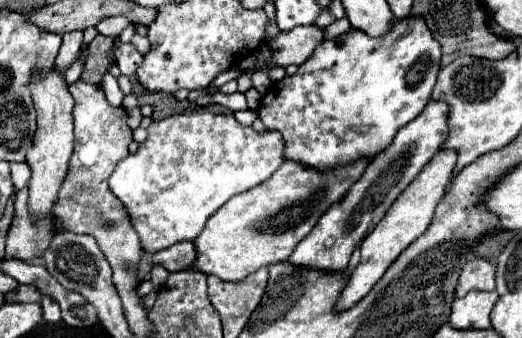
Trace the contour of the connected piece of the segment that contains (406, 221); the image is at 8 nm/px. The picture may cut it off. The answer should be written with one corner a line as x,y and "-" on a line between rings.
443,150
439,152
423,170
421,174
409,184
409,188
405,188
405,192
395,200
395,204
387,210
385,218
373,228
373,232
363,240
361,244
361,262
359,266
351,272
349,284
345,286
343,294
337,300
337,308
345,310
351,308
353,304
357,304
377,282
379,278
385,274
385,270
389,268
389,264
419,236
427,230
427,226
433,220
433,212
439,204
439,200
445,194
447,184
453,178
453,170
457,164
457,152
451,150

